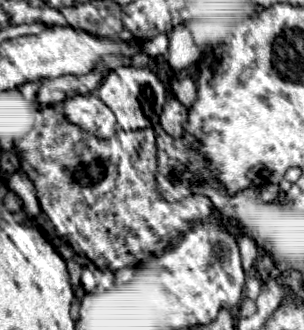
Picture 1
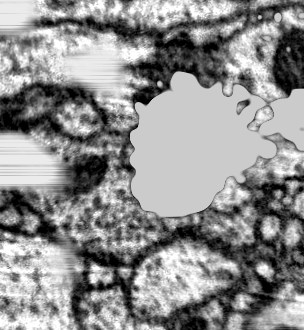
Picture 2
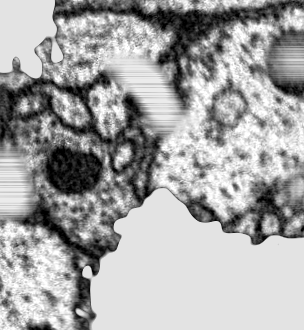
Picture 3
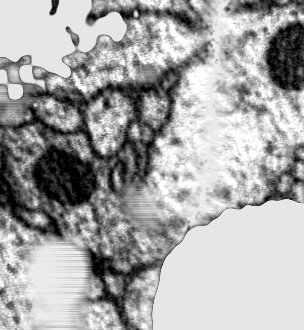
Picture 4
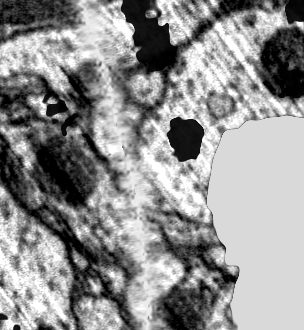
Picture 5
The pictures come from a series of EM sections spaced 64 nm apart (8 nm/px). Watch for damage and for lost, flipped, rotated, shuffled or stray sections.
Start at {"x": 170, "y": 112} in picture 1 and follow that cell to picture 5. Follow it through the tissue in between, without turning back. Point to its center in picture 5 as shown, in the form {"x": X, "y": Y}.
{"x": 146, "y": 85}

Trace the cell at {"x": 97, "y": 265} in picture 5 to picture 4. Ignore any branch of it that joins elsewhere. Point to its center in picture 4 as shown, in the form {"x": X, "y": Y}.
{"x": 117, "y": 286}

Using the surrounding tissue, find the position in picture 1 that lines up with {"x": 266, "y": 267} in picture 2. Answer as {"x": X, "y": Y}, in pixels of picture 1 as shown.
{"x": 265, "y": 264}

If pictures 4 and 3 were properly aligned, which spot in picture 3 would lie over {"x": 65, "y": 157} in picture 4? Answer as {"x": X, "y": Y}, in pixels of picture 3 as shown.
{"x": 70, "y": 148}

